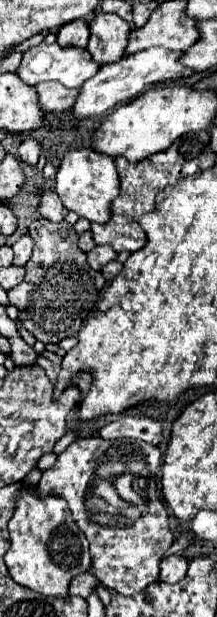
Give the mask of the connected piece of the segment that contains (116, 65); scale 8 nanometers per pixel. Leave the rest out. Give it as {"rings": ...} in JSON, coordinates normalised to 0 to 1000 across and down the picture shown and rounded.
{"rings":[[[677,78],[659,84],[622,84],[604,91],[567,91],[548,100],[512,100],[465,107],[465,113],[419,126],[392,130],[382,139],[364,143],[364,156],[346,169],[327,172],[327,185],[364,191],[410,191],[410,188],[465,188],[502,182],[512,175],[576,169],[641,152],[659,152],[677,143],[696,143],[724,133],[760,130],[806,130],[889,120],[889,113],[825,107],[825,91],[843,84],[770,84],[760,78]]]}

